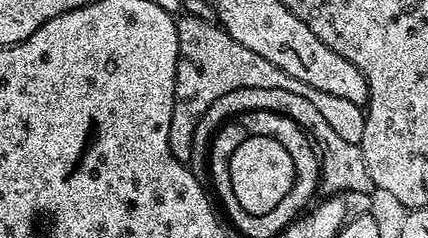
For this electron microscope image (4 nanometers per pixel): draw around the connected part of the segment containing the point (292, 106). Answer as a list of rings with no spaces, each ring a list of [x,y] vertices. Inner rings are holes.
[[[238,88],[237,91],[226,92],[225,95],[214,100],[210,104],[210,108],[196,122],[194,140],[191,142],[190,160],[187,163],[196,180],[205,183],[209,179],[208,152],[210,151],[210,143],[220,125],[225,124],[233,116],[242,115],[246,111],[260,110],[278,112],[279,115],[288,116],[290,120],[294,120],[307,131],[314,140],[319,139],[319,134],[333,135],[333,130],[326,118],[321,115],[313,103],[300,94],[281,88]]]

